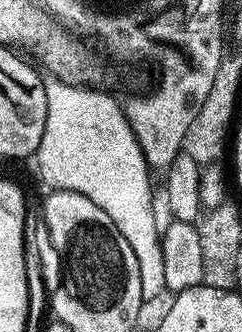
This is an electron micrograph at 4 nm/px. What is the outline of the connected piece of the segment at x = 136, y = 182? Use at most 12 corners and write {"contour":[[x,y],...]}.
{"contour":[[46,81],[36,160],[82,193],[167,292],[151,170],[117,100]]}

